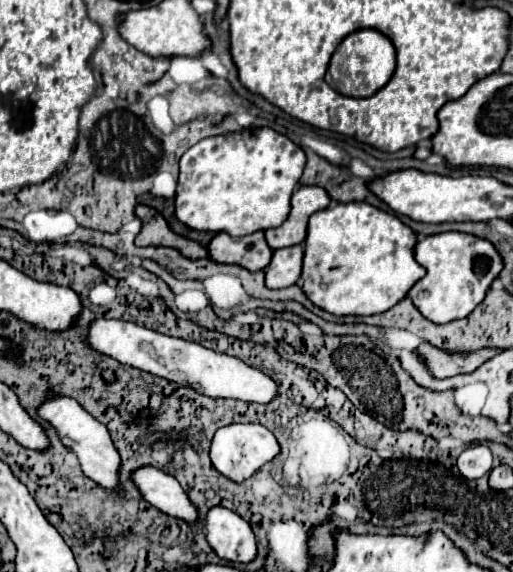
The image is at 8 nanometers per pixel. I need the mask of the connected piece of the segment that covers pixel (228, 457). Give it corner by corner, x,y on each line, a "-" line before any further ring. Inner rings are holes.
233,423
233,425
217,429
213,443
211,443
211,461
221,475
241,483
241,481
249,479
259,467
273,461
279,451
281,451
281,447
279,447
275,435
267,427
257,425
257,423
245,423
245,425

